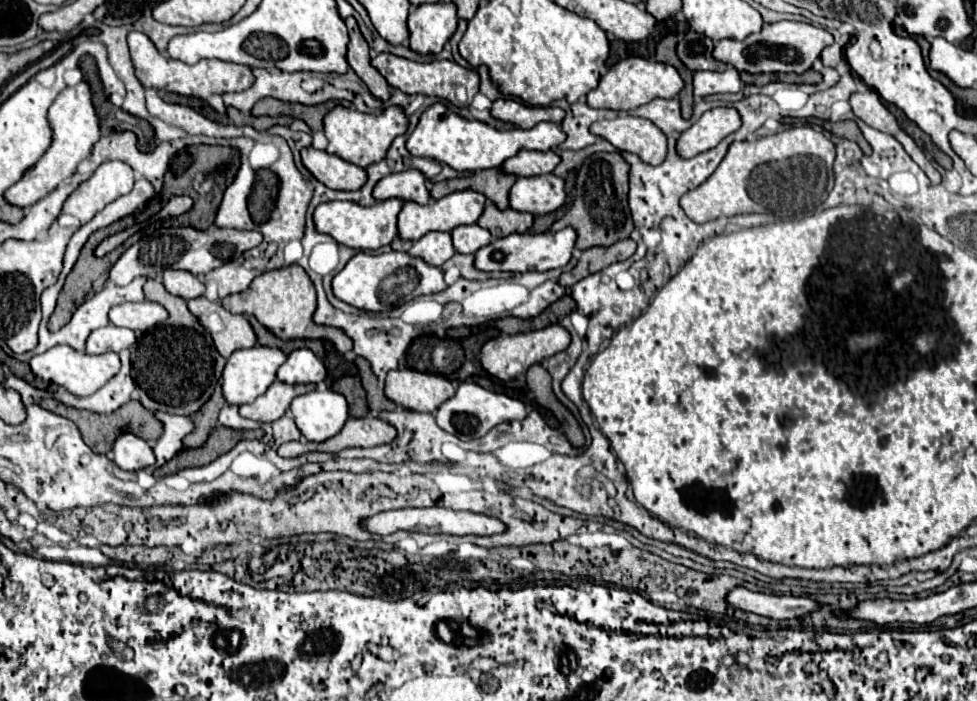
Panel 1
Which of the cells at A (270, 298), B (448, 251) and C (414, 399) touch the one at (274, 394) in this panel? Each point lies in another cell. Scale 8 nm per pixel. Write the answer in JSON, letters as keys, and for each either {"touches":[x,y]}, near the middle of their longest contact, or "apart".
{"A":"apart","B":"apart","C":"apart"}

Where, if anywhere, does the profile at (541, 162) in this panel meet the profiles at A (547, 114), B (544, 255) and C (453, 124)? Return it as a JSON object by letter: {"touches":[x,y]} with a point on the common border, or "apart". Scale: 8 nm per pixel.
{"A":"apart","B":"apart","C":{"touches":[527,149]}}

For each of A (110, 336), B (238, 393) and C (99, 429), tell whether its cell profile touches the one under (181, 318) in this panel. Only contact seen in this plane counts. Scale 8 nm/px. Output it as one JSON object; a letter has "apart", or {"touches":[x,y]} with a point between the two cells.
{"A":{"touches":[135,342]},"B":{"touches":[223,368]},"C":{"touches":[145,406]}}

